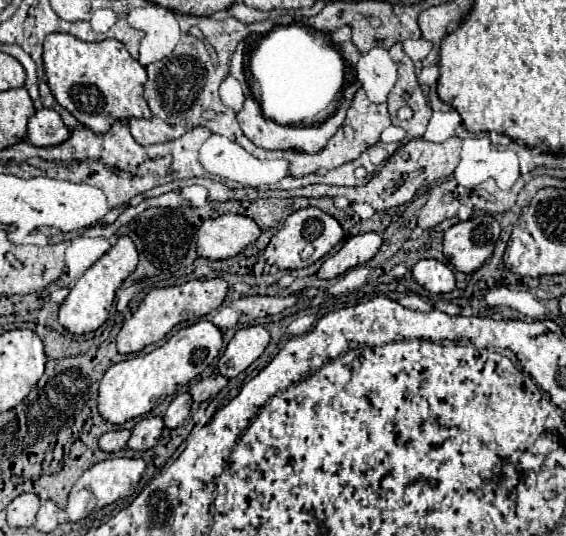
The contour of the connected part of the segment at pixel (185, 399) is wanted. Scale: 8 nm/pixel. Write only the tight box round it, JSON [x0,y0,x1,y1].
[164,392,192,428]

